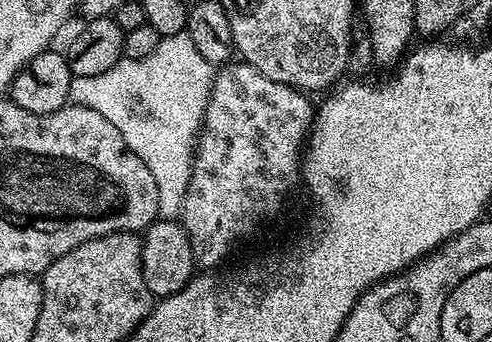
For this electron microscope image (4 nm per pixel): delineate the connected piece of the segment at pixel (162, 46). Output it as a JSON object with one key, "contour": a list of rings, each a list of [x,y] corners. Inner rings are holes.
{"contour":[[[187,32],[160,38],[157,43],[142,59],[128,56],[114,64],[112,70],[79,79],[78,98],[80,94],[83,105],[106,116],[122,132],[122,140],[126,140],[134,156],[150,168],[154,184],[158,184],[158,215],[172,220],[184,208],[196,139],[212,91],[214,66],[194,48],[194,40]]]}

